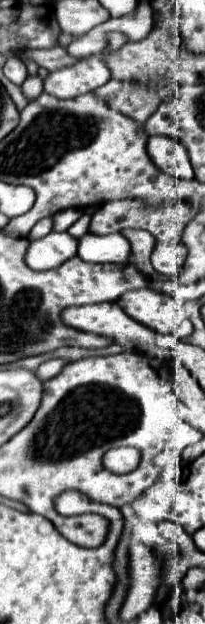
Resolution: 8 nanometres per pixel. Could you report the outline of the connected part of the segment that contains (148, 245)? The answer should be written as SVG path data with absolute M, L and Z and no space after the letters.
M124 229L121 233L130 242L130 261L138 267L138 271L144 273L150 281L166 281L166 275L160 275L152 269L150 258L156 244L155 238L148 231L140 229Z

